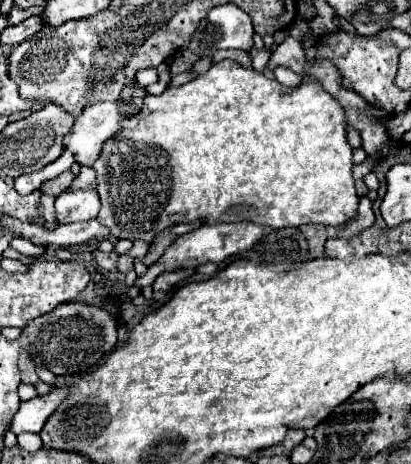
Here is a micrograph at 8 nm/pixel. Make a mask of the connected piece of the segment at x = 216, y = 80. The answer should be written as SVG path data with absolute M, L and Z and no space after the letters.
M221 60L213 64L203 76L179 86L179 88L167 88L159 96L145 96L143 108L137 116L131 116L127 124L123 124L123 132L119 136L113 136L103 146L103 152L99 160L93 164L97 172L97 192L101 196L101 212L97 220L111 230L117 238L129 238L129 240L143 240L151 242L159 230L179 224L179 222L191 222L195 218L203 220L237 220L237 216L229 218L223 216L231 206L247 204L257 210L245 210L245 218L249 220L269 220L267 226L273 228L285 228L285 226L301 226L301 224L325 224L325 226L337 226L347 220L351 220L357 214L359 196L355 192L355 180L353 180L353 148L347 142L347 114L343 106L323 88L319 80L315 82L301 82L295 88L285 88L275 78L265 78L263 72L257 72L253 68L245 68L235 60Z

